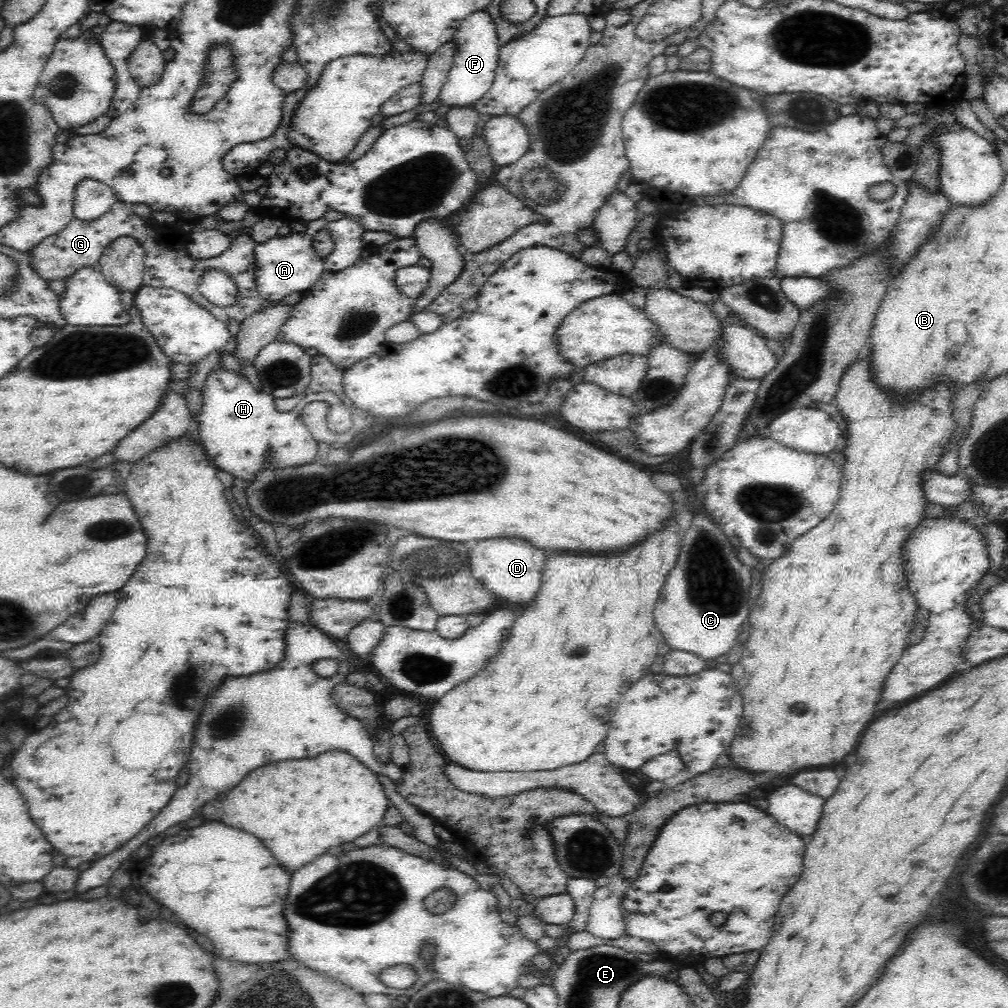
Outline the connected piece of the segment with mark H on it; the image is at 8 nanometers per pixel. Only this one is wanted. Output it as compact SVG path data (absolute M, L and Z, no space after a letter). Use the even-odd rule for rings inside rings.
M213 369L205 384L201 413L191 416L191 428L199 430L206 453L221 474L234 474L240 484L254 480L256 472L263 469L286 469L317 462L318 441L312 438L302 421L302 409L306 404L316 400L329 404L326 420L332 433L347 433L354 423L347 405L332 392L308 394L290 412L278 412L272 396L256 390L240 372Z

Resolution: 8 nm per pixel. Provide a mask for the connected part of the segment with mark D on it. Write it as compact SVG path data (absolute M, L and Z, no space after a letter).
M498 538L476 542L476 546L470 550L468 566L474 578L487 591L504 598L507 602L518 602L520 606L524 606L532 603L540 590L544 562L544 552L534 548L532 544L516 538Z

